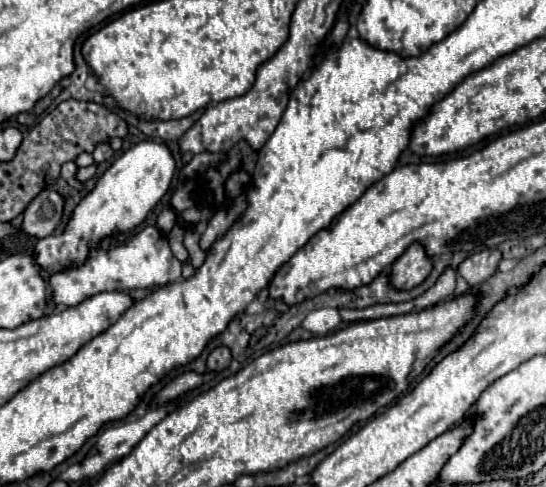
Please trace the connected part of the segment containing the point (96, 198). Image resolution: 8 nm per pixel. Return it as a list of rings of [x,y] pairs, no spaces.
[[[146,140],[132,146],[98,178],[96,188],[76,206],[66,230],[56,232],[50,238],[42,238],[36,244],[36,262],[50,274],[54,270],[62,270],[66,262],[86,262],[86,254],[92,244],[100,242],[104,236],[130,232],[146,220],[148,212],[168,192],[174,172],[176,160],[164,142]]]

